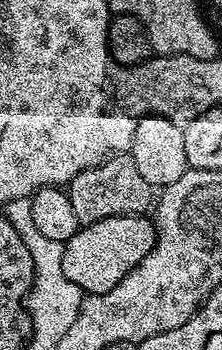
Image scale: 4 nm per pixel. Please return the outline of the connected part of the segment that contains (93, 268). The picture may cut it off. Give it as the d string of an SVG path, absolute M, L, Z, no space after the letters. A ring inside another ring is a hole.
M149 216L137 217L113 217L112 219L100 219L91 225L79 227L72 239L64 242L64 275L76 283L76 287L85 290L89 285L94 287L109 287L118 285L124 275L128 275L130 269L134 269L152 251L152 247L158 239L158 231Z

